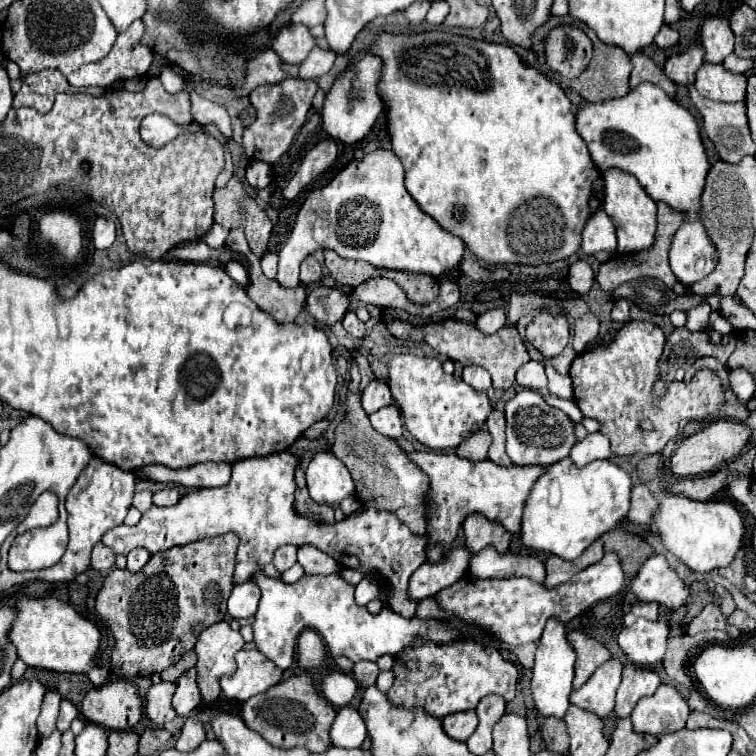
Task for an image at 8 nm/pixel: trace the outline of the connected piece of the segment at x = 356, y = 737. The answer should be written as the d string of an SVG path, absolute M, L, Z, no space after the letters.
M343 707L337 711L333 725L329 727L331 745L343 747L343 749L355 749L355 747L361 747L365 735L367 735L365 723L357 713L357 709Z

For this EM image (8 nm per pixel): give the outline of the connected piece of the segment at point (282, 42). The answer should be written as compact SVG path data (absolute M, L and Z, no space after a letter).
M289 23L279 29L271 47L285 63L301 65L309 55L309 51L315 47L315 39L311 37L305 25Z

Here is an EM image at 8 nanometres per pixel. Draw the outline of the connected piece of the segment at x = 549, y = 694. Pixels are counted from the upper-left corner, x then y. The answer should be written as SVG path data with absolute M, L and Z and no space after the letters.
M549 619L545 625L545 631L537 645L535 665L533 665L533 677L531 677L531 691L535 699L535 707L541 715L549 717L563 717L569 707L569 693L571 693L571 681L573 681L573 665L575 665L575 651L573 645L567 641L565 625L559 619Z

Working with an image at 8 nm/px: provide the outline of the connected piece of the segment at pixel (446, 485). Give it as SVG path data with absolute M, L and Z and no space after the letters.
M409 453L411 461L431 477L431 491L427 495L429 499L429 559L427 561L439 561L453 545L457 537L457 529L463 523L463 519L471 513L481 513L491 521L499 521L509 529L511 533L519 533L521 529L521 515L525 507L525 499L529 497L529 491L533 489L533 483L547 471L543 465L509 465L501 467L493 461L467 461L457 457L455 453Z

